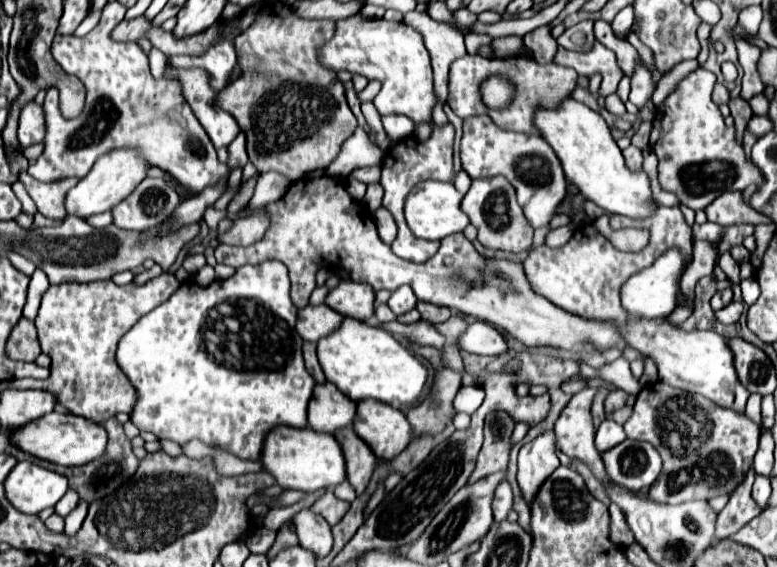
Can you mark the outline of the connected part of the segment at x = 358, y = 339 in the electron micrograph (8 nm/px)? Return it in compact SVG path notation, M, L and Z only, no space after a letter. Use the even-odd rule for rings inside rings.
M345 317L333 333L317 341L317 357L327 381L337 385L353 401L371 397L401 409L401 405L413 405L427 383L427 369L403 343L389 331L351 317Z

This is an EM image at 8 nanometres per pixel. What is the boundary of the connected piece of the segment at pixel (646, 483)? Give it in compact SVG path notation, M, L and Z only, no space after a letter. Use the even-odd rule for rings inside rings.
M625 439L603 453L609 477L629 491L645 491L661 473L661 457L651 443Z

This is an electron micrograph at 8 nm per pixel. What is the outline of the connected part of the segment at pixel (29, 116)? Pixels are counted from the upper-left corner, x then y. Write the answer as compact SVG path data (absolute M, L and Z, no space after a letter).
M31 99L19 115L19 143L29 147L45 139L45 111L35 99Z

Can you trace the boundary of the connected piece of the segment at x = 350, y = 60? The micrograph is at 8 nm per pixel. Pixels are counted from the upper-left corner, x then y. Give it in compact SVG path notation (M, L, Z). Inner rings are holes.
M359 13L351 15L347 19L341 19L335 23L335 35L331 41L323 43L319 49L319 63L325 69L331 71L349 71L349 73L359 73L367 79L377 79L381 81L381 90L377 97L373 99L375 107L379 113L403 113L415 121L415 125L433 121L431 113L435 107L435 95L433 95L433 71L431 71L431 61L429 61L429 51L423 45L423 35L409 27L407 23L393 23L387 19L363 19Z

